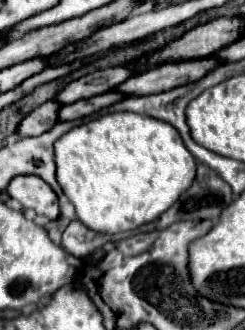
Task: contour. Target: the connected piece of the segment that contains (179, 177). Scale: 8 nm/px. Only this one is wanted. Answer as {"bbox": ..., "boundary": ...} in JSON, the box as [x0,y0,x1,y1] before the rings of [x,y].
{"bbox":[54,112,196,234],"boundary":[[[114,112],[80,124],[58,138],[54,148],[56,178],[68,200],[74,204],[80,222],[94,232],[118,234],[158,220],[180,198],[180,194],[190,188],[196,174],[196,158],[186,150],[178,130],[168,122],[136,112]]]}

